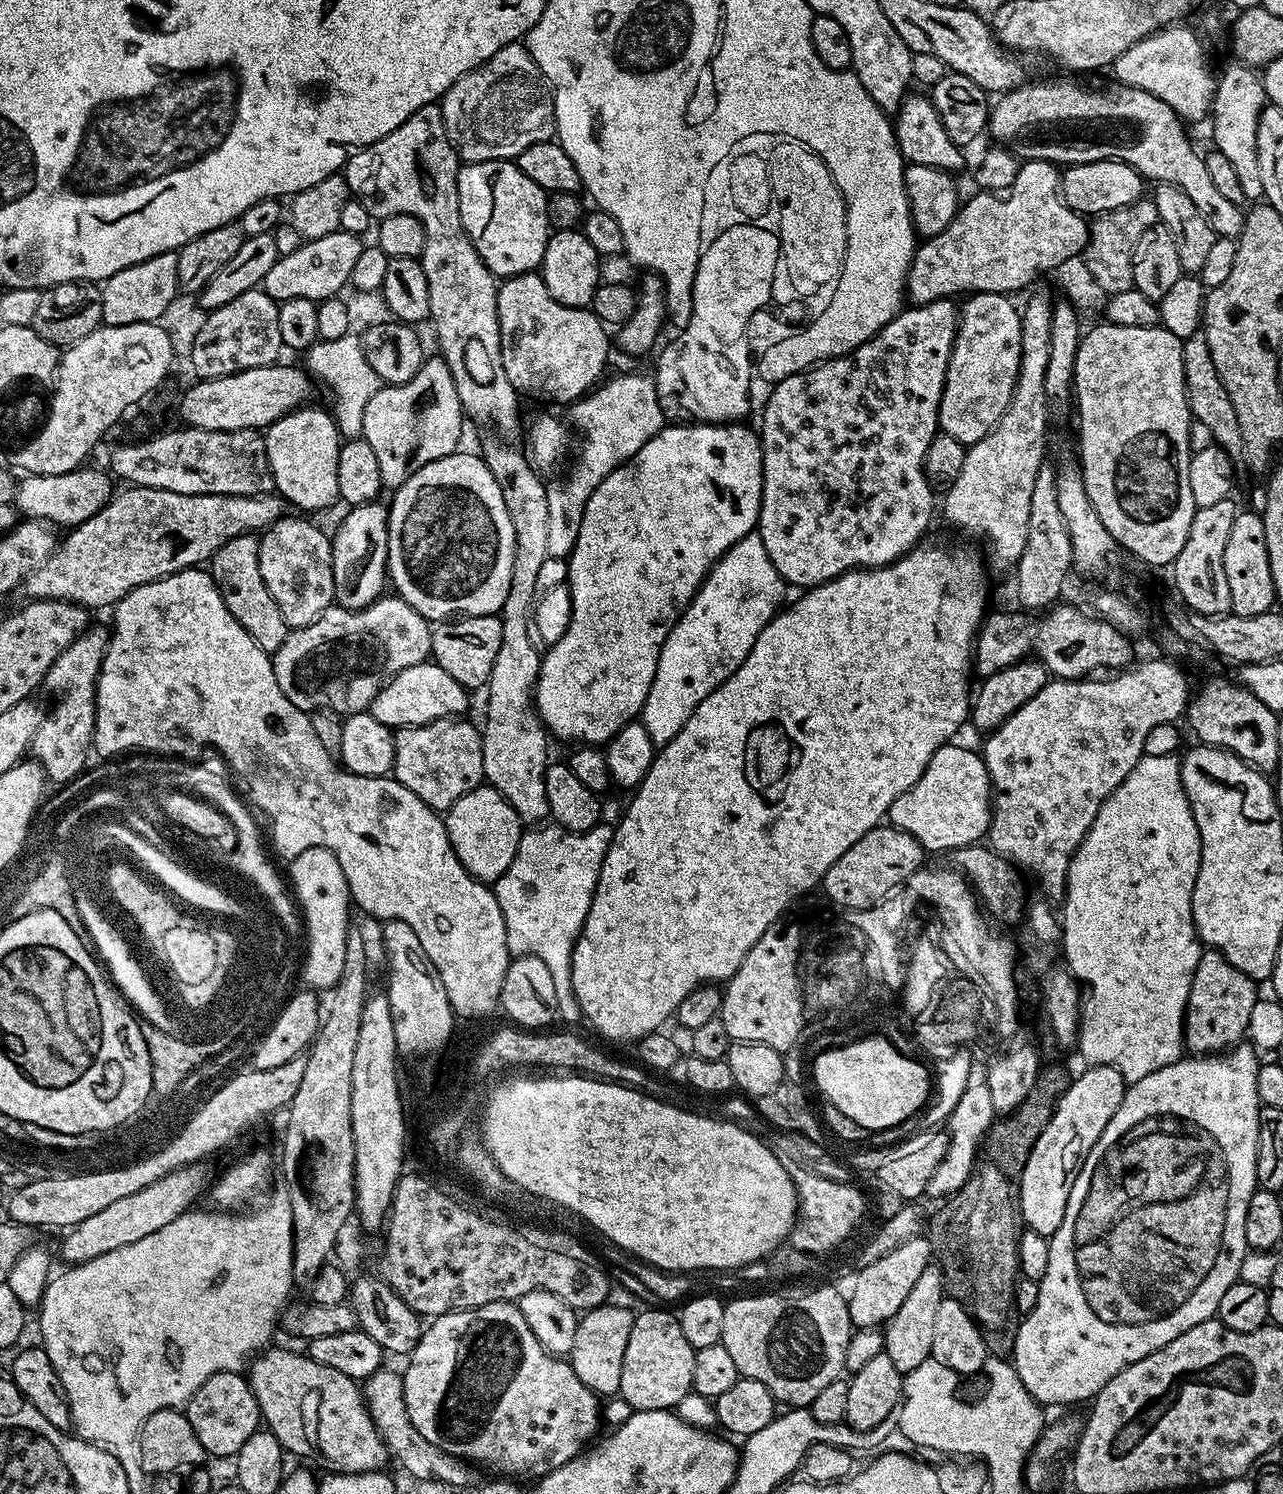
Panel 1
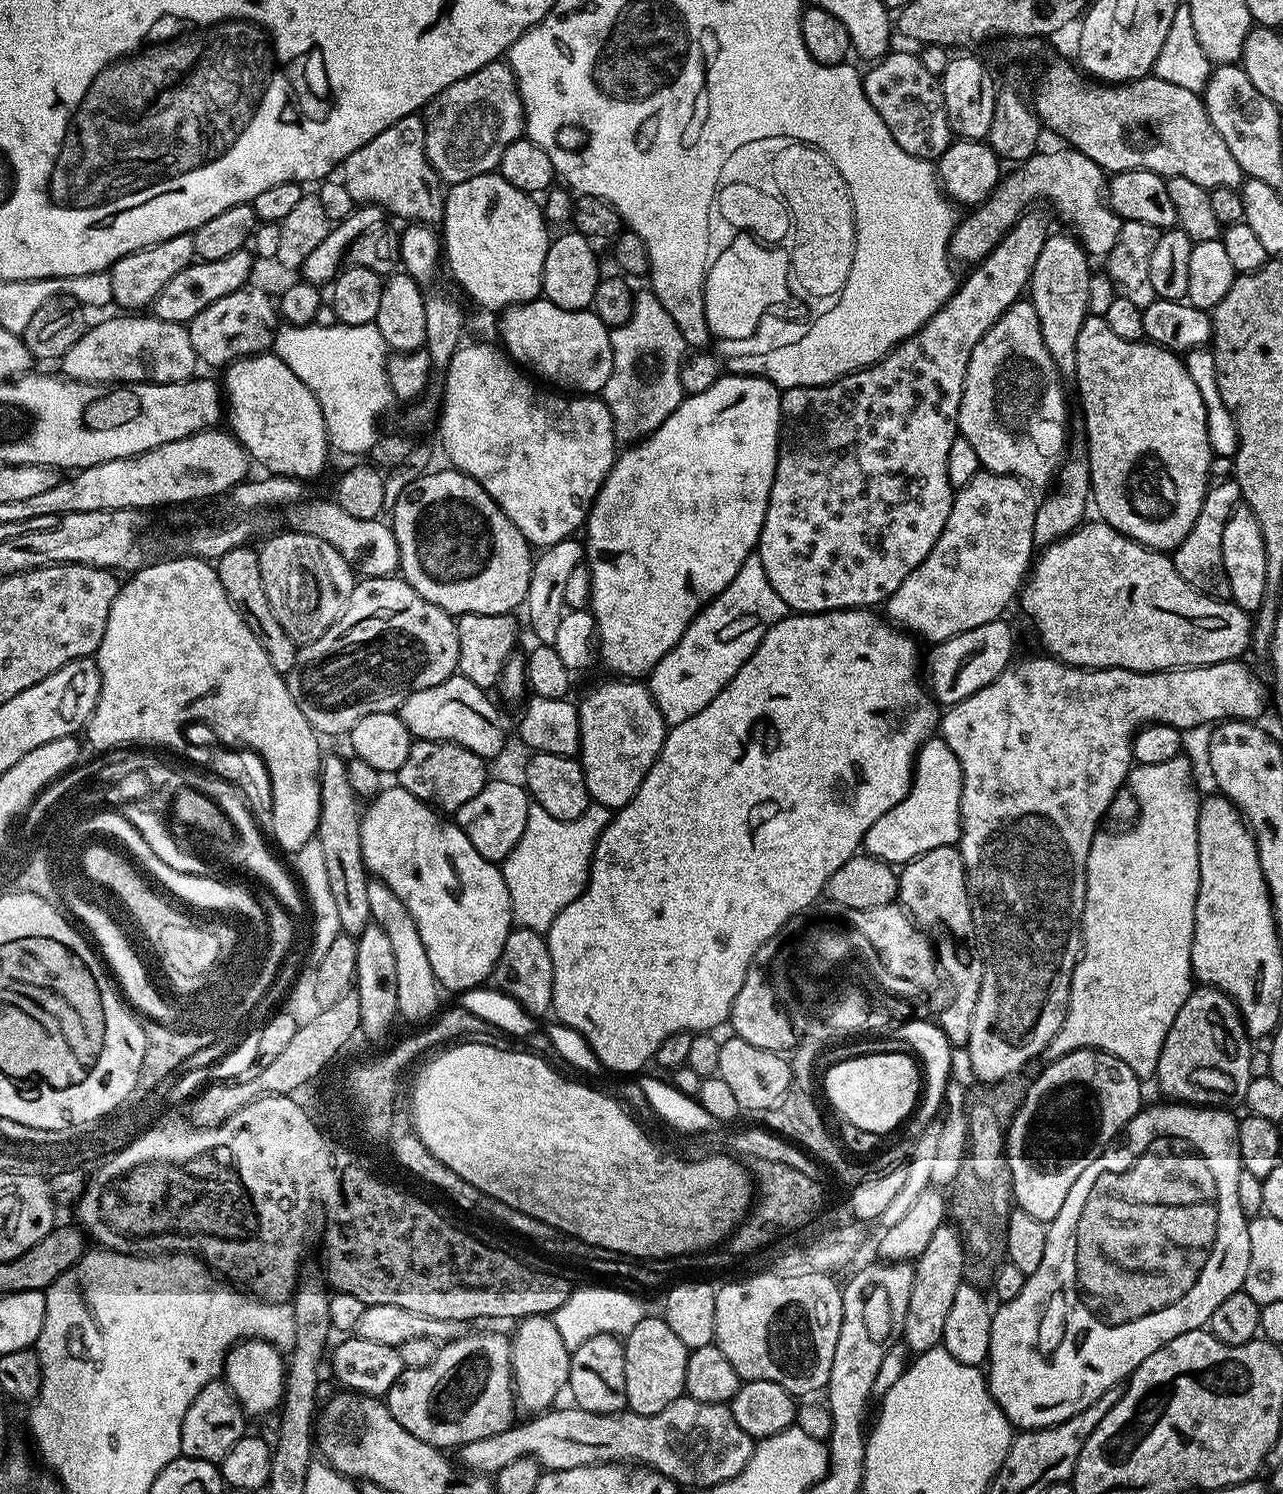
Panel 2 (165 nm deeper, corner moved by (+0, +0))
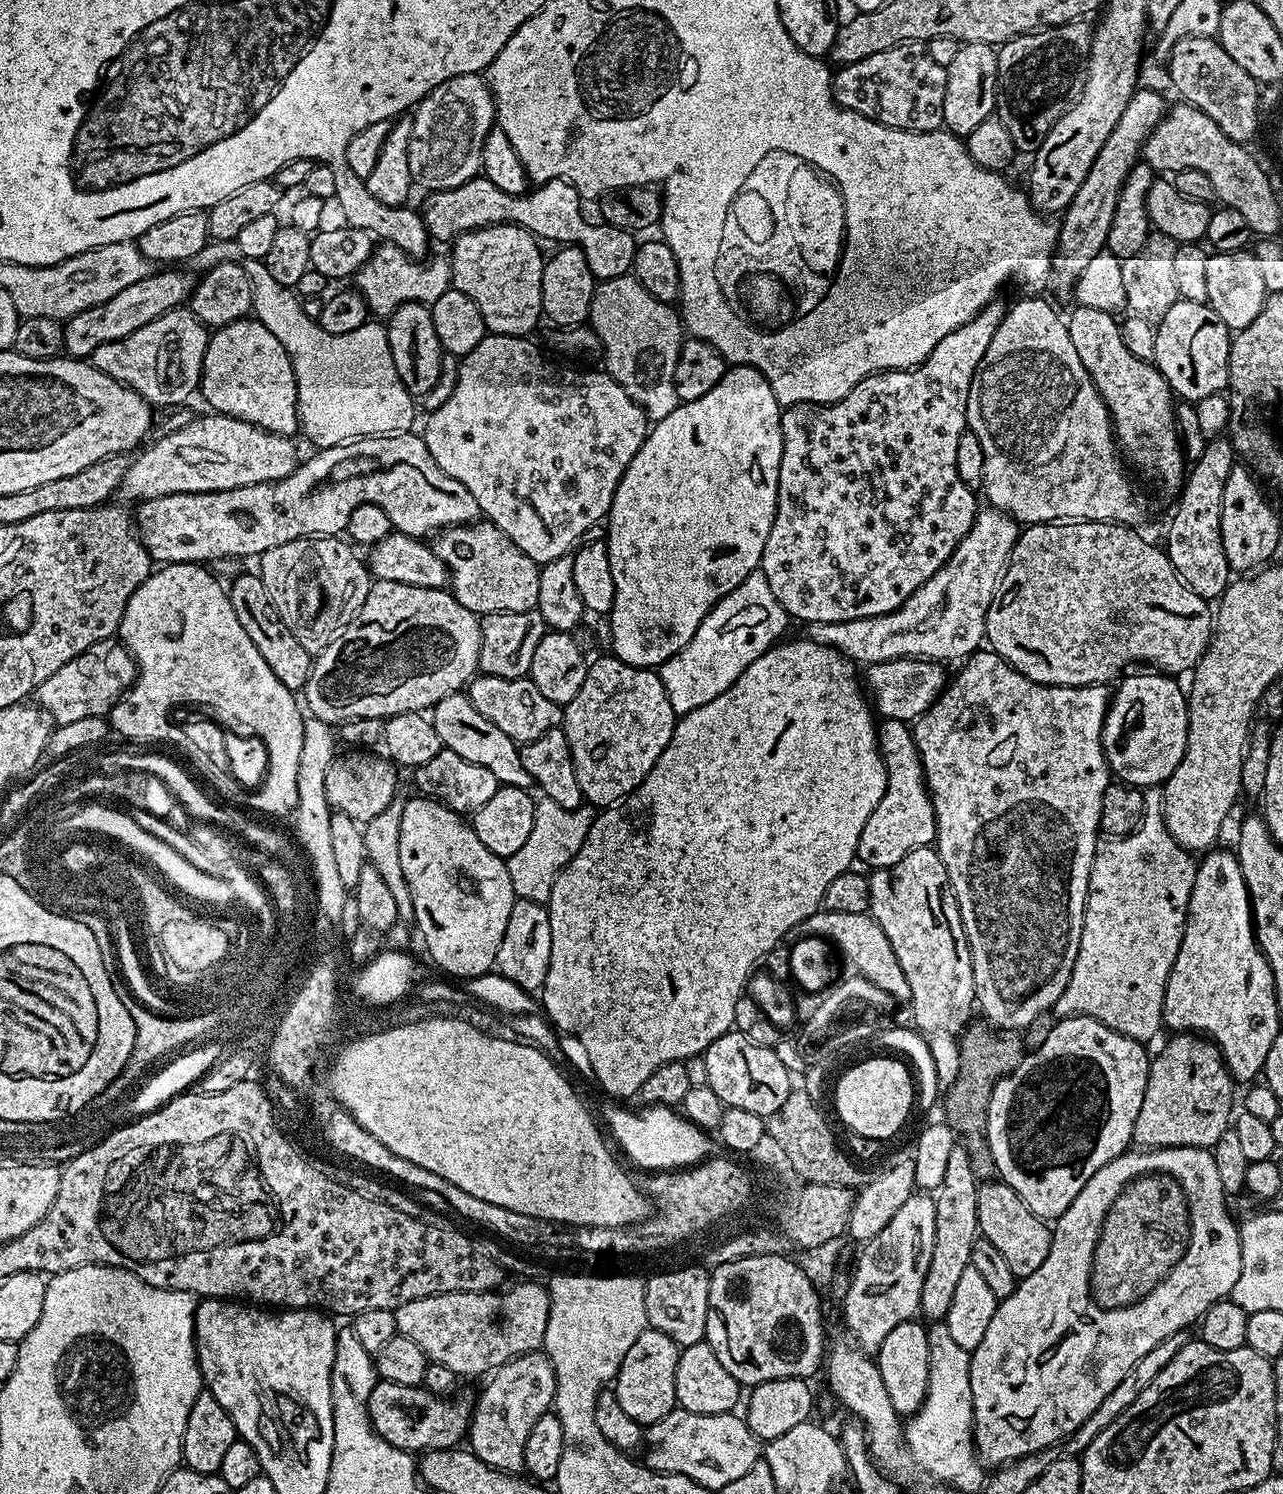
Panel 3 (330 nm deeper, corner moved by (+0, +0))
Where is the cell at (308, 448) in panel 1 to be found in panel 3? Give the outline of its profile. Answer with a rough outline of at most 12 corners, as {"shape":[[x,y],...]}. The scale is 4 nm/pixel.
{"shape":[[245,318],[209,335],[213,413],[297,435],[294,366]]}

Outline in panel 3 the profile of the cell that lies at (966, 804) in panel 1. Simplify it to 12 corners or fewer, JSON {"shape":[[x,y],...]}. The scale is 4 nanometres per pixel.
{"shape":[[881,719],[886,794],[858,838],[859,863],[893,868],[936,838],[912,729]]}

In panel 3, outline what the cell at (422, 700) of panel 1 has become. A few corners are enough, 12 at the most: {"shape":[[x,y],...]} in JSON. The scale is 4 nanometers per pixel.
{"shape":[[463,691],[430,719],[443,747],[501,786],[533,787],[518,744]]}

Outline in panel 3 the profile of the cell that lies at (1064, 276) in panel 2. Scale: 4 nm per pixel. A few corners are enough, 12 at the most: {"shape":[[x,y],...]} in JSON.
{"shape":[[1137,87],[1059,217],[1052,276],[1071,289],[1107,249],[1118,194],[1165,115]]}

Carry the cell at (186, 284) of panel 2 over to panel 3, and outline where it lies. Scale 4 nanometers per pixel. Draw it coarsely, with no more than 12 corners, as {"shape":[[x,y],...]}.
{"shape":[[156,270],[69,316],[72,358],[142,330],[191,297],[184,270]]}

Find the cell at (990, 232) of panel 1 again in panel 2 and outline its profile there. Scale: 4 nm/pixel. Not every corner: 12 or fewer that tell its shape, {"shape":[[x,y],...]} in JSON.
{"shape":[[1077,148],[1037,151],[952,231],[975,266],[1036,199],[1088,254],[1108,256],[1119,214],[1106,173]]}

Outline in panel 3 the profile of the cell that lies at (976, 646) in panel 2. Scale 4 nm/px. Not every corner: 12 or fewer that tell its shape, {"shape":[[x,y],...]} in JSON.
{"shape":[[917,656],[867,665],[877,717],[915,722],[946,687]]}

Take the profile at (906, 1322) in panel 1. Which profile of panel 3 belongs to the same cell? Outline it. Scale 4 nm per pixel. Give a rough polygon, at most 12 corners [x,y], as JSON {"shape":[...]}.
{"shape":[[951,1150],[919,1315],[943,1321],[980,1231],[978,1181]]}

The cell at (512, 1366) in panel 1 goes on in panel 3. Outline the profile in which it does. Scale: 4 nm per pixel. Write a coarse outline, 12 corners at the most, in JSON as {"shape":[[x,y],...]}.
{"shape":[[378,1382],[372,1429],[403,1452],[455,1448],[473,1401]]}

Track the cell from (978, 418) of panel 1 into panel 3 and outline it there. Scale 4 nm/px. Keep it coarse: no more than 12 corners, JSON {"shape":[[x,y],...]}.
{"shape":[[1020,300],[970,382],[987,503],[1139,525],[1068,326]]}

